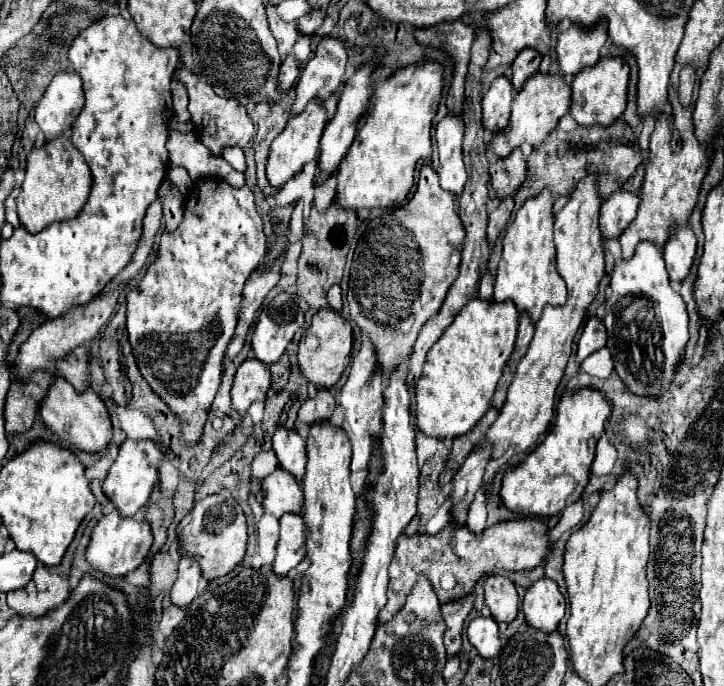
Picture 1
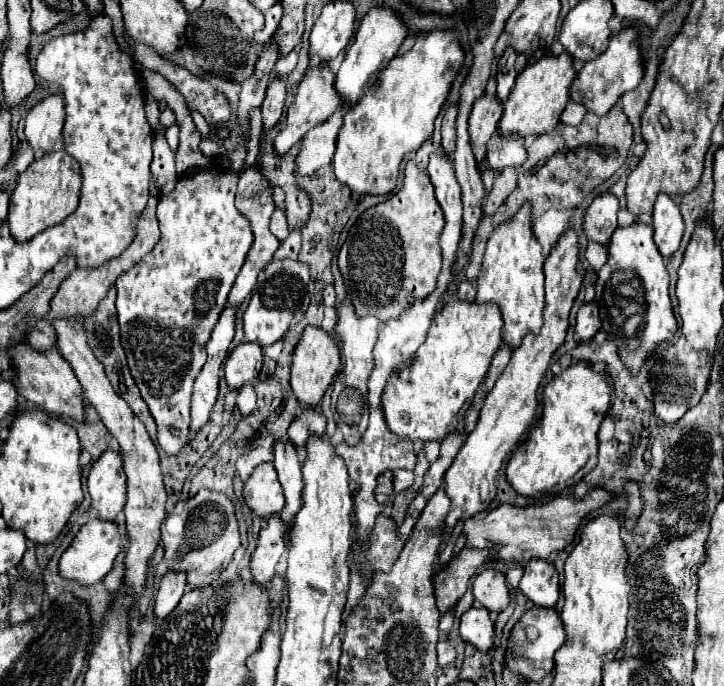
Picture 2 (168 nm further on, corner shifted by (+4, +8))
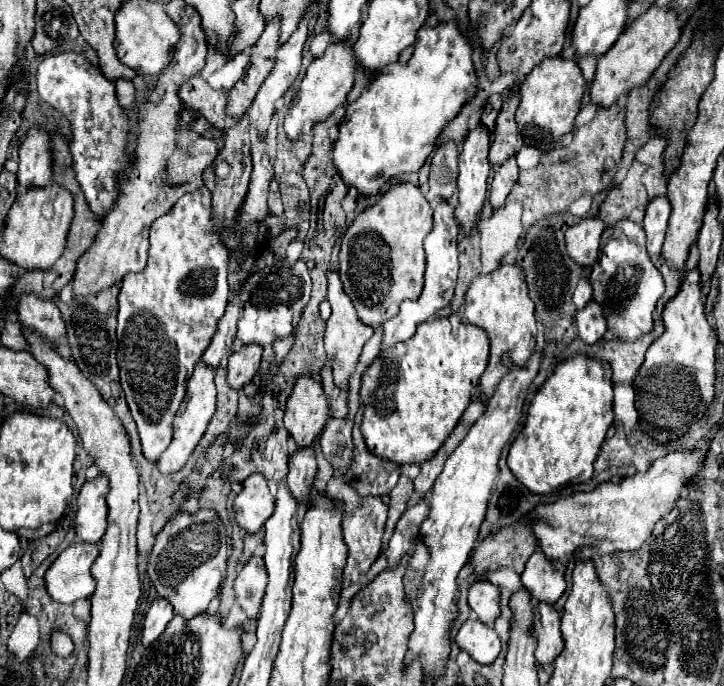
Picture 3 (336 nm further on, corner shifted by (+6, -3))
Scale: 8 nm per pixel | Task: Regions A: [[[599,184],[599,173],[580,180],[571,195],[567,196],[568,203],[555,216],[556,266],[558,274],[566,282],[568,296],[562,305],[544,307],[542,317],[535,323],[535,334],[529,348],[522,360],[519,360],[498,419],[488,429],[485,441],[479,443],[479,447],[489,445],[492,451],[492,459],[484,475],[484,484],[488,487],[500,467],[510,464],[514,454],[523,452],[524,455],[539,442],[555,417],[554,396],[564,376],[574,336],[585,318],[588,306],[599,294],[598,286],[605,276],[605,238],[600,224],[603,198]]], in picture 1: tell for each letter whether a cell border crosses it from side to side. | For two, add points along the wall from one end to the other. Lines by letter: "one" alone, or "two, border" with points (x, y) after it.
A: one

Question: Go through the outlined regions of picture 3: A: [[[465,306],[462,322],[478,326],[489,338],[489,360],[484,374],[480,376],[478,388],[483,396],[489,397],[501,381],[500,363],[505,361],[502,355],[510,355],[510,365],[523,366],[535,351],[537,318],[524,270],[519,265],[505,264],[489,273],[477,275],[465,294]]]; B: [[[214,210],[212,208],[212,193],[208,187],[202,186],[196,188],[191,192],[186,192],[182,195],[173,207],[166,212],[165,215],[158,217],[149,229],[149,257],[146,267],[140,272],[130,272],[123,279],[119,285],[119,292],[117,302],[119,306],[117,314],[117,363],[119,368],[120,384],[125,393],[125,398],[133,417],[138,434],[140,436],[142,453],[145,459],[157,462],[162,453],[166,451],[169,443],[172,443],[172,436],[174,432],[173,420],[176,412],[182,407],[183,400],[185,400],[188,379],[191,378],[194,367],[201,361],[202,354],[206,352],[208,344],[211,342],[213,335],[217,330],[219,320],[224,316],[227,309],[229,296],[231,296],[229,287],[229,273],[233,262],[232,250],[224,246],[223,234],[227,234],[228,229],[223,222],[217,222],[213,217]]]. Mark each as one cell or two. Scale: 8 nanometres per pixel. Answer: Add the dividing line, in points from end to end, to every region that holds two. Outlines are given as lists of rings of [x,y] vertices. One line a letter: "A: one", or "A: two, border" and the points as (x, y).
A: one
B: one

